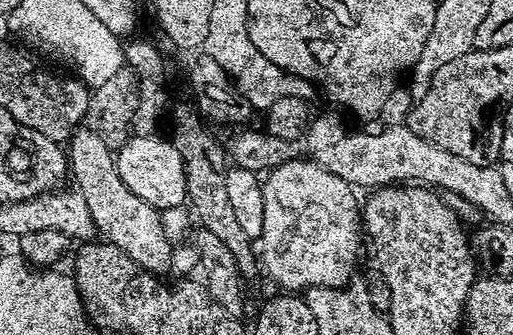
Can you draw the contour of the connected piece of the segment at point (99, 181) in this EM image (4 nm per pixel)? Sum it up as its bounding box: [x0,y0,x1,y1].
[67,125,173,277]

